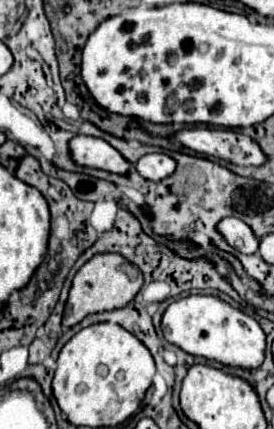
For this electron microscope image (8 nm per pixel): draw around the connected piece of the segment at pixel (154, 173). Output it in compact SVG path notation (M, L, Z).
M149 153L135 163L135 169L143 179L161 181L175 171L175 161L165 153Z

